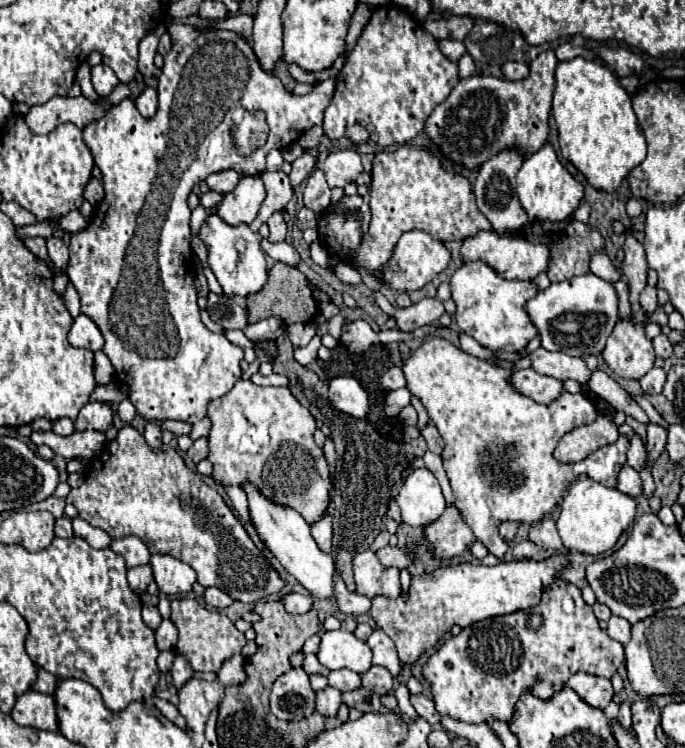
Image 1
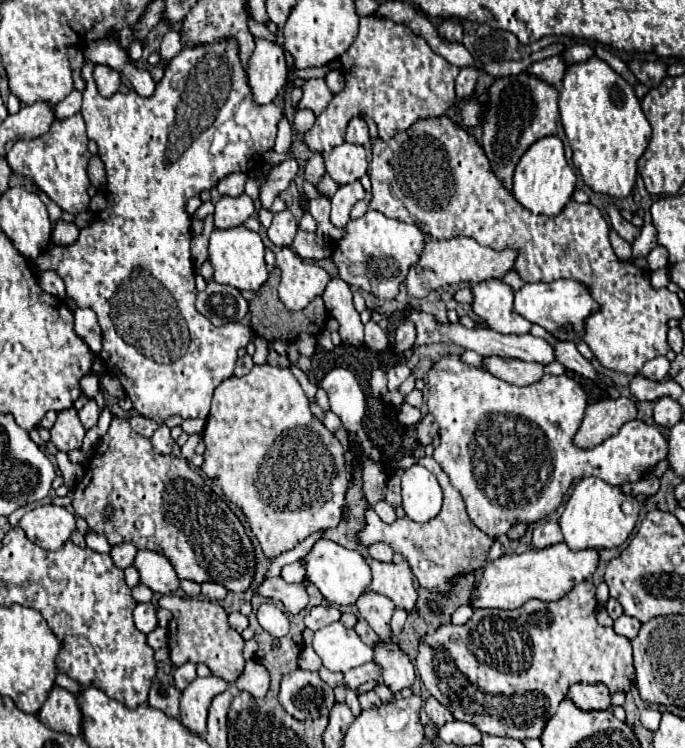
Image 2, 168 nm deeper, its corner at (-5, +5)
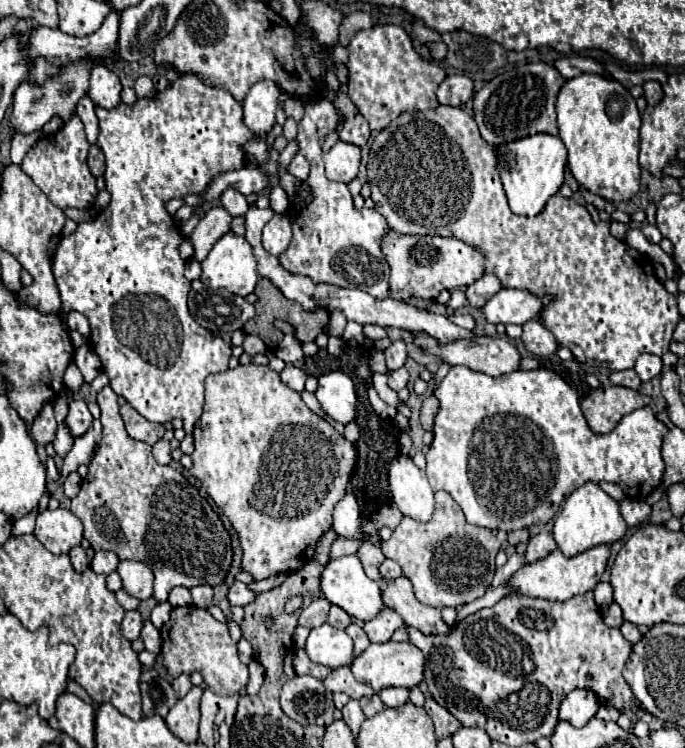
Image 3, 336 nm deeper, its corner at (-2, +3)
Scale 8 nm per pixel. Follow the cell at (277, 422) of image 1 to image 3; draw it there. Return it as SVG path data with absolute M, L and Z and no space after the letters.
M250 363L250 365L238 365L236 369L226 369L224 373L208 375L204 387L206 387L206 391L204 391L206 403L204 403L204 413L196 421L194 433L192 433L194 435L194 453L190 455L192 457L190 473L202 483L206 493L212 497L212 501L224 511L228 521L234 525L238 539L240 539L240 547L242 547L242 565L240 567L246 573L250 573L256 581L262 581L262 579L268 579L268 577L274 577L280 573L284 573L284 575L296 573L304 563L308 563L314 557L318 539L332 527L332 511L334 511L334 505L346 495L348 479L350 479L350 473L352 473L352 467L356 461L356 449L326 419L312 413L304 405L300 395L296 391L292 391L288 385L284 385L280 375L276 371L272 371L268 365Z

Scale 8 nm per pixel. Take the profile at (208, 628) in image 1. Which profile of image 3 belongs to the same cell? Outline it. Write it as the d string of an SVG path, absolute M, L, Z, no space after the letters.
M196 605L176 607L170 613L170 621L162 627L162 665L172 677L180 673L198 671L204 677L204 683L210 691L218 695L236 695L242 693L248 685L248 667L238 659L236 643L230 639L226 623L216 621L208 609Z

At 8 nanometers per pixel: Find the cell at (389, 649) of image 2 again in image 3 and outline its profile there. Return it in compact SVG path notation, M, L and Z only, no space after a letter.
M388 687L388 689L380 691L380 697L386 707L400 707L400 705L408 703L408 693L410 691L402 689L402 687Z

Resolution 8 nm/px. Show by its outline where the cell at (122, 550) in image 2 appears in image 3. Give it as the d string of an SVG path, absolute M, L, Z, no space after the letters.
M96 551L94 559L90 561L90 569L102 575L112 573L118 567L118 557L112 551Z

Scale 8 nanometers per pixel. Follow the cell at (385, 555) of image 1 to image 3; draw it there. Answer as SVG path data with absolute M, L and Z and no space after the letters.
M362 543L360 549L356 551L356 557L360 557L360 563L364 565L364 571L370 579L378 581L380 575L378 575L378 567L380 563L384 561L384 553L380 551L380 547L372 545L372 543Z

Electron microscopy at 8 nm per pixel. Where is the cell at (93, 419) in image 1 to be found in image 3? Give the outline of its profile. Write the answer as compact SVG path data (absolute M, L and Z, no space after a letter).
M72 399L72 405L68 405L68 429L72 433L72 437L80 437L84 435L90 425L92 425L92 413L86 407L86 401L82 399Z

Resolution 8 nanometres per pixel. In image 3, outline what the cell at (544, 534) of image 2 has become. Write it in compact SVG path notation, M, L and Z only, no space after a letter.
M550 533L532 535L528 541L526 555L524 555L524 563L536 563L536 561L544 559L548 553L552 553L554 549L556 549L556 541Z

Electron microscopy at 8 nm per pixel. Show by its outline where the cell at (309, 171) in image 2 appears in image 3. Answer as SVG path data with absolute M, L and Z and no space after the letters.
M296 153L296 155L294 155L294 159L292 159L292 161L290 161L290 165L288 165L288 173L292 173L294 177L298 177L300 181L306 181L308 171L310 171L310 165L308 165L306 157L304 157L304 155L300 155L300 153Z

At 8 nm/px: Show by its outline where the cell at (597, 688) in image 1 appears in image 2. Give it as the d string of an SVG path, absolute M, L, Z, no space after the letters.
M575 683L569 687L567 697L581 709L593 711L593 709L609 709L611 707L611 693L607 691L607 685L595 683L595 685L585 685L585 683Z

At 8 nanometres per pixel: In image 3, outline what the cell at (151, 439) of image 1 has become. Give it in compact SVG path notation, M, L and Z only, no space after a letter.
M160 439L160 441L152 447L152 453L154 453L154 457L156 457L156 461L158 461L160 465L172 463L172 457L170 457L170 443L168 443L168 441Z

